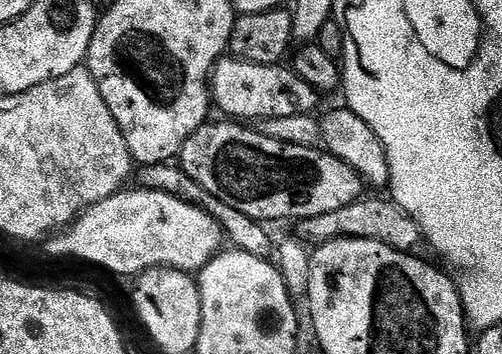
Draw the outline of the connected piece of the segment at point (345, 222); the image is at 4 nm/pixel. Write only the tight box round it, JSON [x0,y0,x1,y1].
[299,196,422,253]

